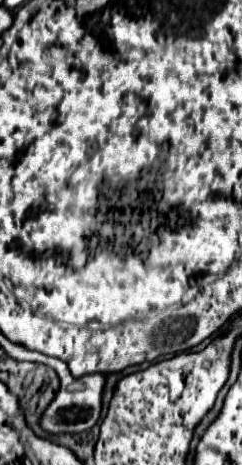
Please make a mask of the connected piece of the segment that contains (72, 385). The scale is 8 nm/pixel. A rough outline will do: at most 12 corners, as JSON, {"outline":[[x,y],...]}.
{"outline":[[61,359],[35,363],[55,369],[59,395],[41,417],[51,433],[81,433],[101,419],[107,377],[75,379]]}

